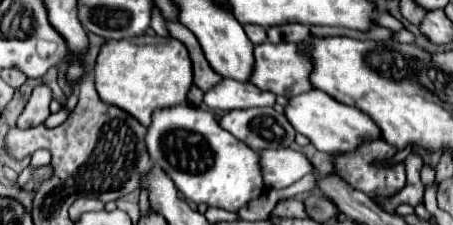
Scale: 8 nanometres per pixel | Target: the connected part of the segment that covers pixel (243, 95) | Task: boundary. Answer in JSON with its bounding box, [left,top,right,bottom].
[205,78,275,110]

